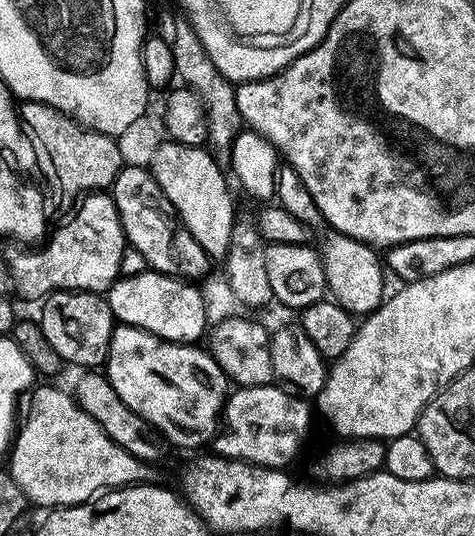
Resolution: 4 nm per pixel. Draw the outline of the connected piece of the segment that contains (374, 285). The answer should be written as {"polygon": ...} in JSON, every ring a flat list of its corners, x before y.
{"polygon":[[330,230,320,245,321,260,326,270,329,293,335,303,358,318,366,318,384,303,386,293,386,270,379,253,368,244,350,239,349,236]]}

